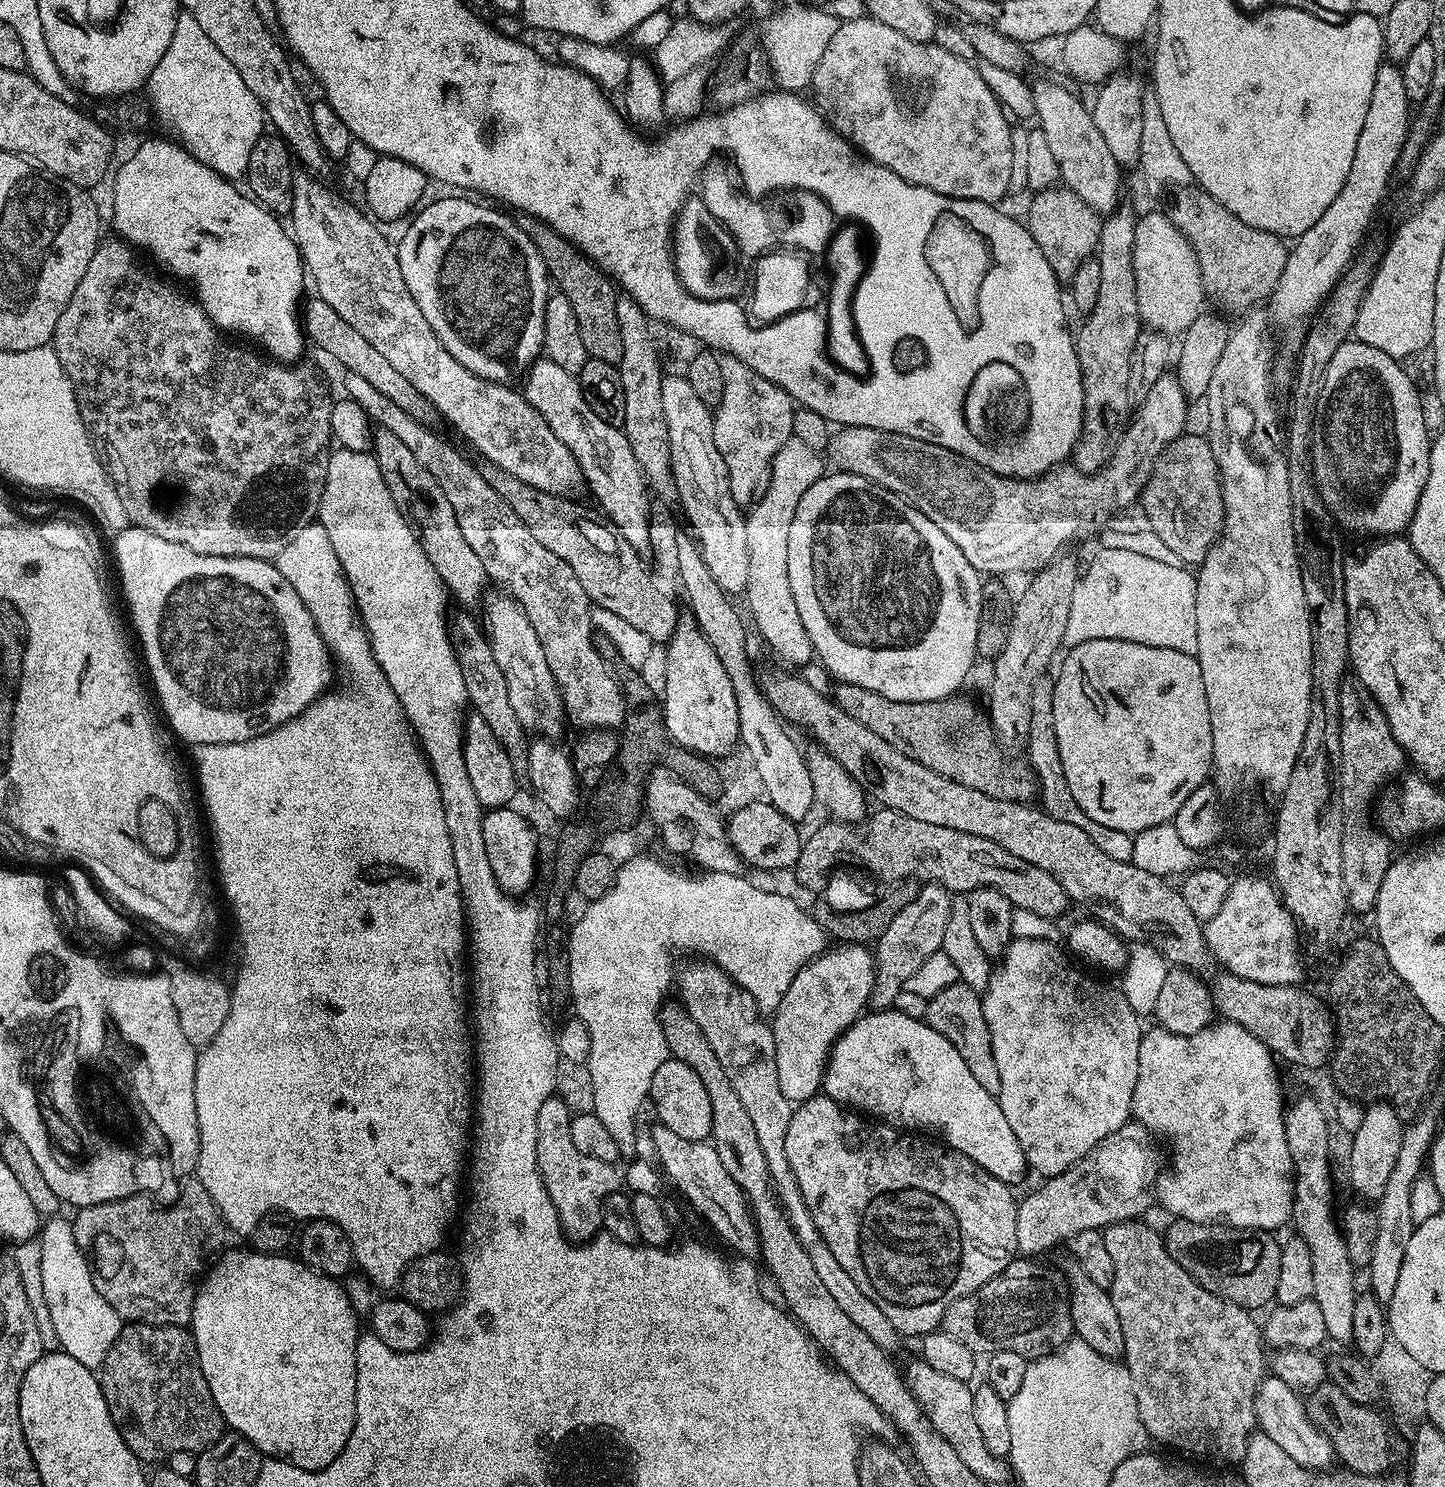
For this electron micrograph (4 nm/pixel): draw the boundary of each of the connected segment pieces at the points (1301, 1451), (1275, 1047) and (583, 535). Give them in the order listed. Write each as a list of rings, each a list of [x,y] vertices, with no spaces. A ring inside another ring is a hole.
[[[1271,1374],[1265,1375],[1256,1391],[1256,1422],[1259,1431],[1265,1432],[1303,1468],[1328,1470],[1333,1467],[1332,1444],[1326,1438],[1326,1434],[1322,1434],[1322,1430],[1318,1430],[1314,1422],[1308,1420],[1308,1409],[1301,1393],[1291,1389],[1282,1382],[1282,1379]]]
[[[1216,970],[1210,979],[1210,991],[1212,1002],[1217,1013],[1220,1012],[1225,1021],[1230,1024],[1237,1024],[1250,1034],[1254,1034],[1269,1048],[1281,1061],[1289,1060],[1292,1064],[1297,1064],[1300,1068],[1320,1068],[1325,1067],[1326,1054],[1331,1053],[1334,1047],[1334,1021],[1332,1013],[1325,1001],[1316,996],[1311,996],[1308,992],[1303,992],[1300,986],[1290,984],[1279,984],[1270,986],[1269,984],[1259,984],[1250,982],[1246,978],[1238,978],[1232,972]]]
[[[481,459],[478,467],[484,481],[494,486],[510,510],[522,518],[522,526],[526,526],[526,530],[530,530],[530,534],[538,538],[542,546],[546,546],[574,570],[575,577],[582,582],[595,607],[618,614],[618,618],[630,622],[630,626],[642,630],[642,634],[654,642],[671,640],[678,615],[676,604],[652,581],[647,566],[640,561],[643,560],[641,553],[635,552],[630,542],[623,540],[607,523],[604,525],[591,520],[584,513],[583,506],[575,504],[575,499],[526,486],[526,482],[514,478],[514,474],[509,474],[502,470],[502,466],[489,460]]]

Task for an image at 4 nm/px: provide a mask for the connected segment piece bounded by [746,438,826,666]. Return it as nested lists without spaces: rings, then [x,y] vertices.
[[[795,438],[788,440],[786,446],[782,446],[782,450],[778,450],[774,458],[770,486],[766,486],[766,494],[762,494],[758,503],[751,505],[746,516],[746,540],[750,542],[750,578],[746,593],[748,608],[752,611],[752,620],[765,642],[782,659],[789,660],[796,666],[807,664],[813,659],[814,653],[810,634],[806,634],[806,626],[802,626],[802,618],[798,618],[798,605],[794,603],[794,593],[790,591],[790,570],[786,570],[786,549],[790,547],[790,526],[794,523],[794,510],[798,510],[798,502],[802,502],[806,490],[810,490],[810,486],[814,486],[814,482],[818,482],[820,477],[825,475],[823,459],[825,460],[825,457],[810,450],[806,442]]]

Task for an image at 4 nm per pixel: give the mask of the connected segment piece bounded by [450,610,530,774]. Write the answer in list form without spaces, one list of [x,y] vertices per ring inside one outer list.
[[[460,610],[456,617],[450,620],[450,635],[452,649],[458,658],[458,670],[462,670],[462,678],[466,682],[468,703],[477,715],[486,718],[494,734],[502,742],[506,754],[510,754],[510,762],[518,774],[527,773],[529,733],[524,723],[514,714],[514,705],[510,702],[510,694],[506,691],[506,678],[494,659],[494,650],[490,650],[488,637],[481,623],[472,618],[471,611]]]

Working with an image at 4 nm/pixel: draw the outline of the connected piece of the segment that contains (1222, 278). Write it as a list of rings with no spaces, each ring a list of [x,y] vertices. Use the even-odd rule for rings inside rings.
[[[1190,186],[1186,189],[1179,189],[1175,196],[1171,208],[1168,209],[1168,215],[1195,250],[1199,269],[1202,270],[1205,297],[1211,303],[1213,301],[1219,311],[1239,313],[1238,315],[1251,311],[1256,305],[1259,305],[1256,303],[1260,300],[1265,301],[1276,288],[1278,278],[1285,269],[1286,258],[1290,251],[1285,239],[1270,234],[1269,231],[1247,226],[1246,222],[1242,222],[1236,215],[1231,214],[1230,210],[1227,210],[1203,189]]]

